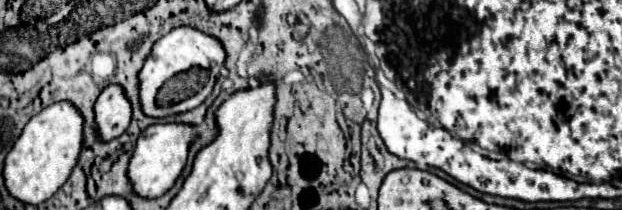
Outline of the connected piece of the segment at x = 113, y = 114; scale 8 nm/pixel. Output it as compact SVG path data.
M108 86L102 90L94 104L94 124L100 142L110 142L122 136L130 124L132 108L124 98L120 86Z

